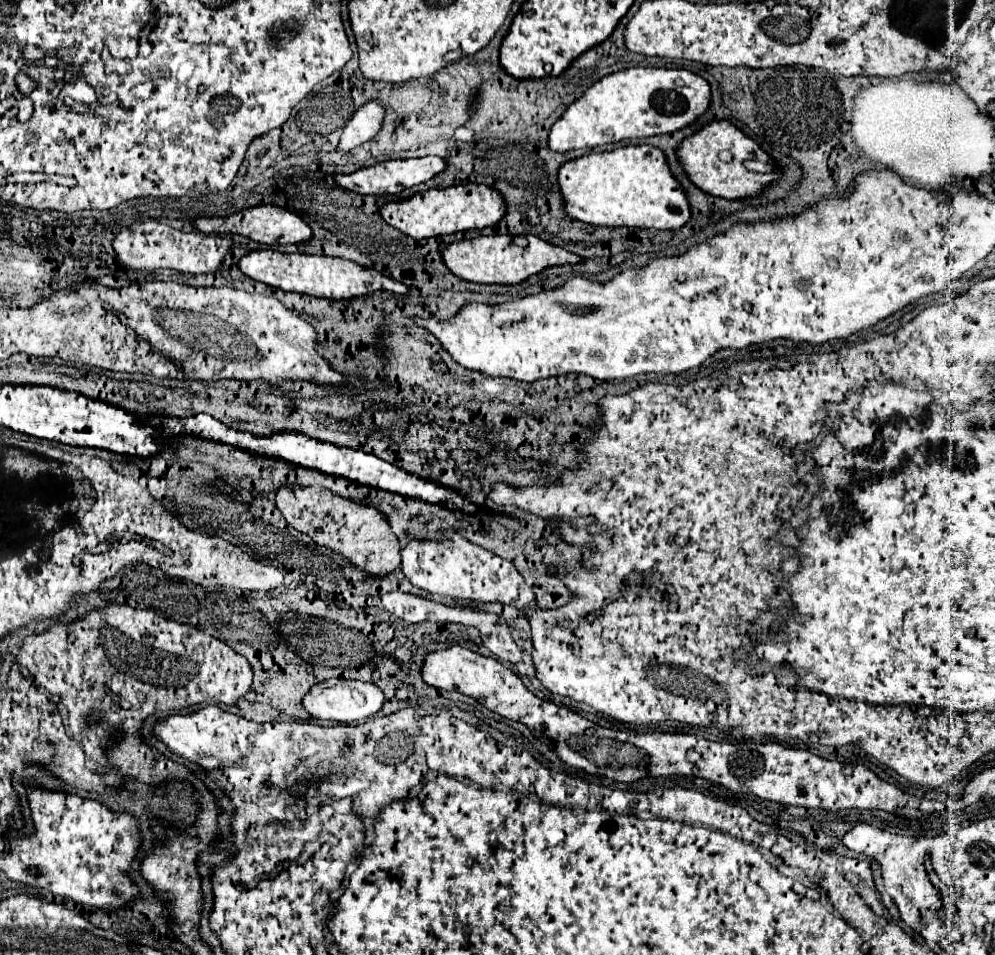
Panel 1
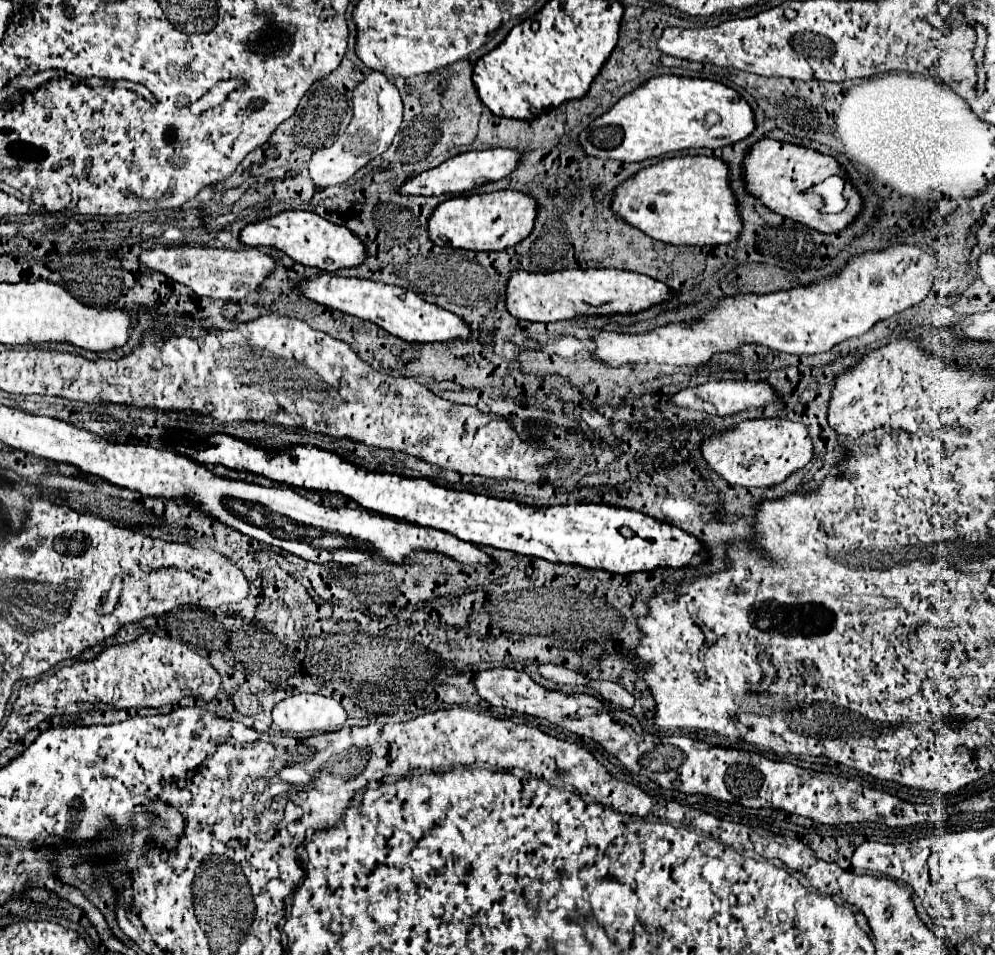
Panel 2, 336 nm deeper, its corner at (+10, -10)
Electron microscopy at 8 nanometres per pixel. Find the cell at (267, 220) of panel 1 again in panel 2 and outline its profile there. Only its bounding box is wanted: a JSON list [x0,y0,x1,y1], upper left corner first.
[239,211,365,273]

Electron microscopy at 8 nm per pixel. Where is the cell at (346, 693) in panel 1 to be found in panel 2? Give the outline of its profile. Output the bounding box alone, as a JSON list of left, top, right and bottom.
[273,693,347,731]

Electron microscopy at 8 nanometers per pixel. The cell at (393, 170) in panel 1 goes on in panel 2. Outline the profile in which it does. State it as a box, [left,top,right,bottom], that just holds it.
[399,149,521,195]

